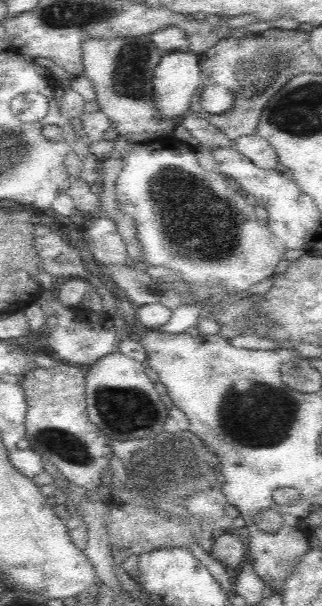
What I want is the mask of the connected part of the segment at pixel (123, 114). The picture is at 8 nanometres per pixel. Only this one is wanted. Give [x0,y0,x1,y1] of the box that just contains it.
[82,37,175,143]

